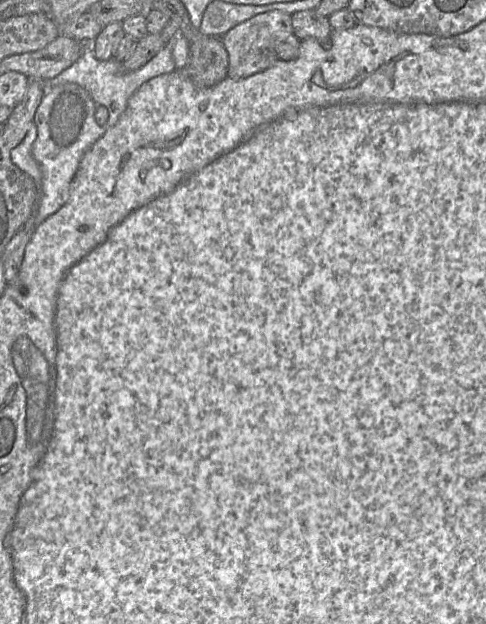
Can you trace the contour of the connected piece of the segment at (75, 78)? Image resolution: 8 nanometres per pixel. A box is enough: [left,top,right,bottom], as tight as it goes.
[44,37,176,130]

